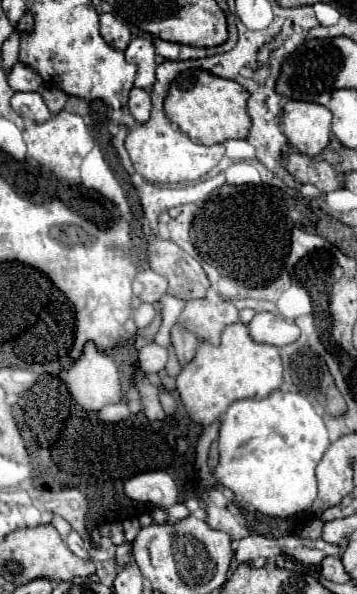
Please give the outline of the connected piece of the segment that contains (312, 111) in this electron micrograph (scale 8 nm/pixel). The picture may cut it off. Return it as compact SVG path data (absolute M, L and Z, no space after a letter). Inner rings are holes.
M288 100L282 108L282 126L290 146L316 156L330 142L332 112L316 102Z

